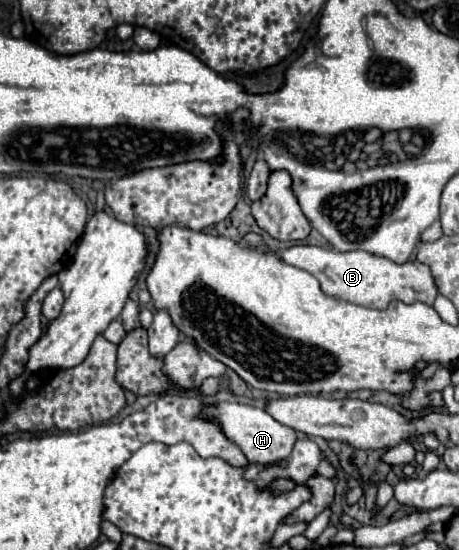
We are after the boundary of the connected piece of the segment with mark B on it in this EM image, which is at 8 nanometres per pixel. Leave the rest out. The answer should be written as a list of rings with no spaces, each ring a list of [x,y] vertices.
[[[293,245],[289,249],[273,251],[283,263],[299,267],[315,275],[321,283],[321,291],[329,297],[343,299],[349,303],[363,303],[371,309],[383,309],[391,299],[403,299],[403,303],[423,301],[431,305],[437,297],[437,287],[433,275],[425,263],[407,261],[403,265],[393,263],[387,257],[379,257],[367,251],[333,251],[315,245]]]

